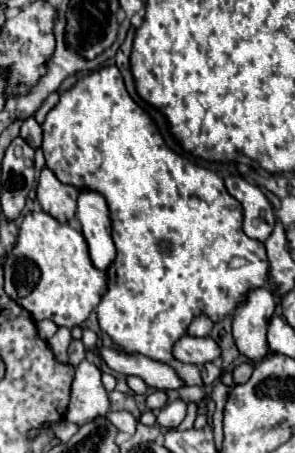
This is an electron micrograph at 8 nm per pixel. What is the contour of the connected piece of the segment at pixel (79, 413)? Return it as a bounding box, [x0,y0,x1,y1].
[66,360,110,426]

